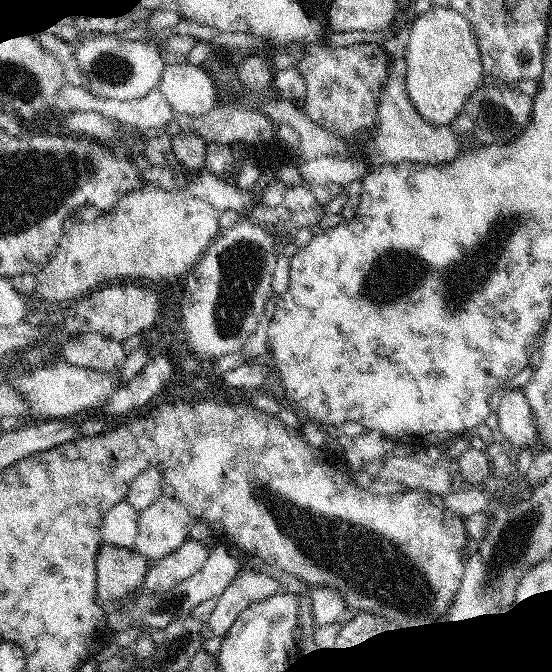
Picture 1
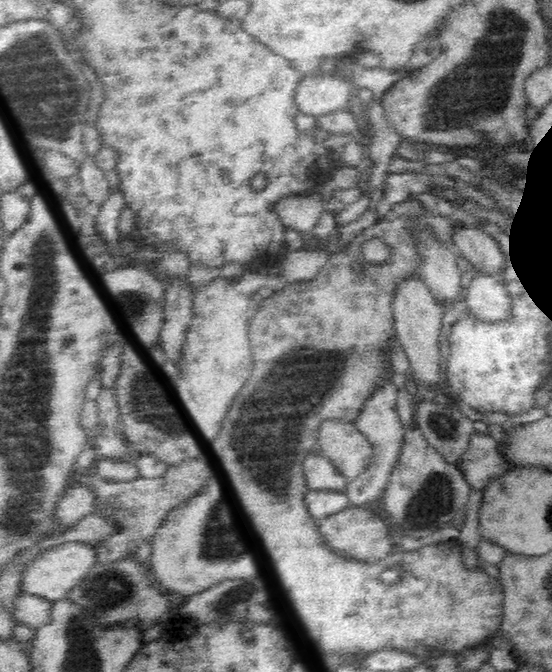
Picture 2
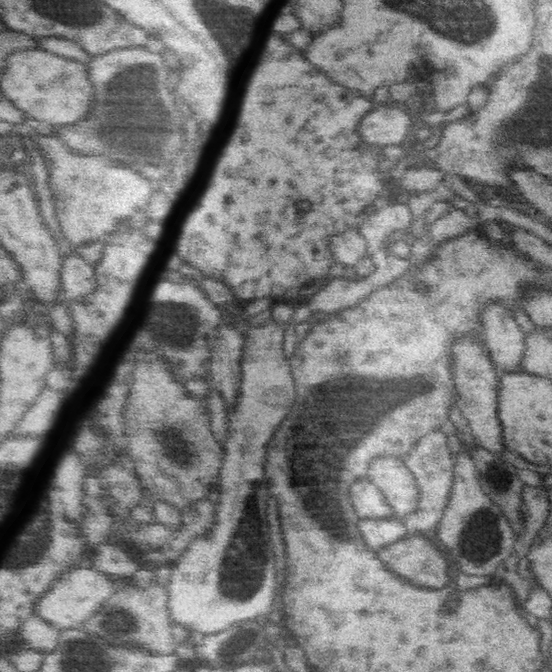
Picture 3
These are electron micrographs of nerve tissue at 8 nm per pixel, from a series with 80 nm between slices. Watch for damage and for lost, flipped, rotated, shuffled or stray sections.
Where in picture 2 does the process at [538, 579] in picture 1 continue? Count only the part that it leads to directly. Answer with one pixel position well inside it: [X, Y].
[544, 85]

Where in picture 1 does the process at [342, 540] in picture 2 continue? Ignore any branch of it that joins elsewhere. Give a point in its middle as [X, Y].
[119, 573]

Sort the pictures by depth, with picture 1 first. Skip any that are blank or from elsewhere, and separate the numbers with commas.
1, 3, 2

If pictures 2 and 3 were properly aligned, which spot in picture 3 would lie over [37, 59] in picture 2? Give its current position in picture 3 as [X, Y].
[139, 93]

